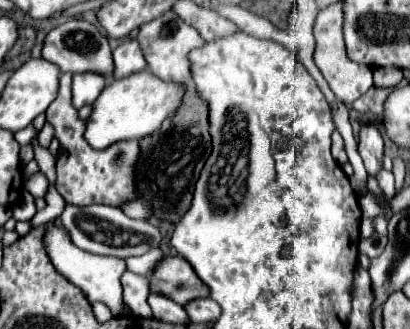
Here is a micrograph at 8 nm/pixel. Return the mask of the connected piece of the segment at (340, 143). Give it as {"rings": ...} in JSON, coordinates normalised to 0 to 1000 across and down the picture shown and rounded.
{"rings":[[[815,395],[815,407],[810,407],[810,474],[815,474],[815,486],[820,486],[829,505],[849,492],[839,426],[820,426],[820,395]]]}

